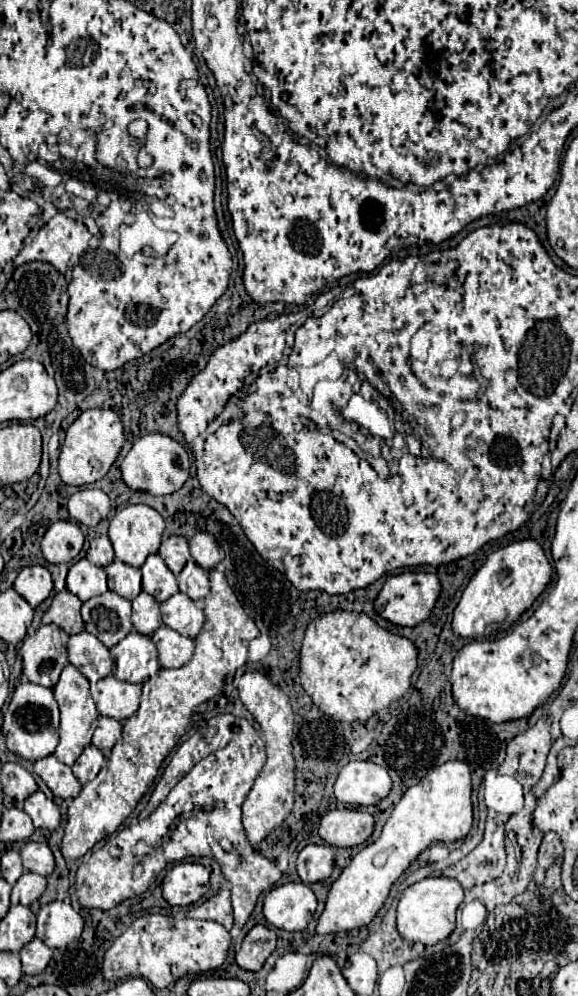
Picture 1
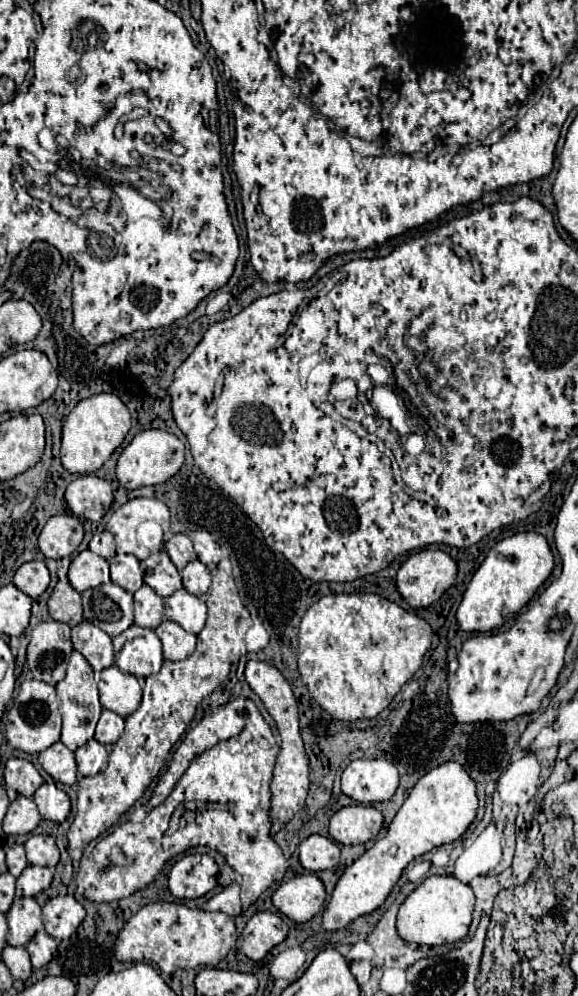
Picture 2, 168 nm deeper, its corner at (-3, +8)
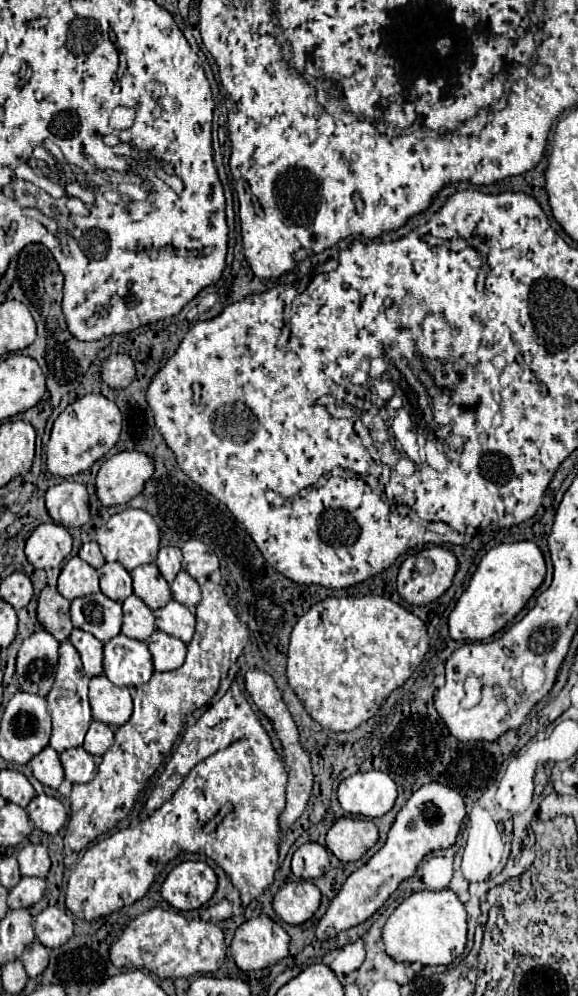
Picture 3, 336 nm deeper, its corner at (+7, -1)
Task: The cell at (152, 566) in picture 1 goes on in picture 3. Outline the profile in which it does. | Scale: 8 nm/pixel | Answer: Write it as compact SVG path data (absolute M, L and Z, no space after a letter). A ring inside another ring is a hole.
M154 563L140 565L130 573L134 581L134 593L150 607L150 609L160 609L164 607L170 599L170 585L166 579L160 575L158 567Z

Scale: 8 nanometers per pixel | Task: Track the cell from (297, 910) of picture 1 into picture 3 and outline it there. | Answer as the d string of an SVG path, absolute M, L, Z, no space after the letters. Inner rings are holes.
M310 881L286 883L274 897L272 907L286 923L300 925L308 921L320 907L320 889Z

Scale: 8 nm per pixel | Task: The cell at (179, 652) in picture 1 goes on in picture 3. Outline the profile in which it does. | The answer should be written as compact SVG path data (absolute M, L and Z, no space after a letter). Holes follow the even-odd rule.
M154 631L146 641L152 659L154 659L154 671L174 671L184 663L186 657L186 645L162 631Z

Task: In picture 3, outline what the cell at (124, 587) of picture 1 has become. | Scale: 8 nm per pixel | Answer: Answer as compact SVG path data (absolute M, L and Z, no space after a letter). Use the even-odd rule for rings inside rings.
M104 563L100 569L100 589L106 597L122 603L132 595L132 579L120 563Z

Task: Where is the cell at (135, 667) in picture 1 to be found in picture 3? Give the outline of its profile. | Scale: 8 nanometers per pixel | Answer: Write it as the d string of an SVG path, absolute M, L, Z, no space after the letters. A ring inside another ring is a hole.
M116 635L104 643L104 675L120 687L138 687L152 677L152 655L144 641Z

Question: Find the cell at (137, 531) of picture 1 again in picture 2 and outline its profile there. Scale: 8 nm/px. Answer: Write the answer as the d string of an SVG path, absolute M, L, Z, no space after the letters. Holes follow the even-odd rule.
M134 498L124 506L112 512L106 522L108 532L116 540L116 552L134 554L138 560L146 560L154 548L146 546L144 540L138 540L136 530L142 522L158 522L164 532L170 528L170 510L156 498Z

